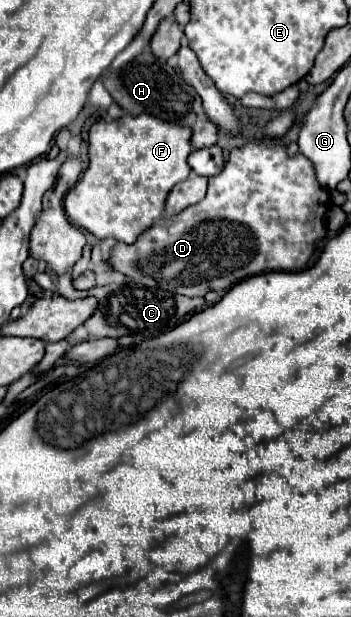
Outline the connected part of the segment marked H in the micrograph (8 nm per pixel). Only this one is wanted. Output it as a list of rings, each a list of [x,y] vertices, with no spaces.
[[[144,52],[140,56],[136,56],[132,62],[128,62],[124,68],[114,70],[112,76],[106,80],[106,88],[110,92],[110,96],[114,98],[114,102],[126,110],[130,116],[138,116],[138,114],[150,114],[156,116],[164,122],[172,122],[178,126],[186,126],[192,130],[192,148],[200,150],[206,146],[214,146],[216,144],[216,126],[212,126],[206,118],[204,118],[204,110],[202,110],[202,102],[200,96],[196,94],[196,90],[192,90],[192,86],[188,86],[182,76],[170,66],[166,66],[166,62],[158,62],[158,58],[152,52]]]

